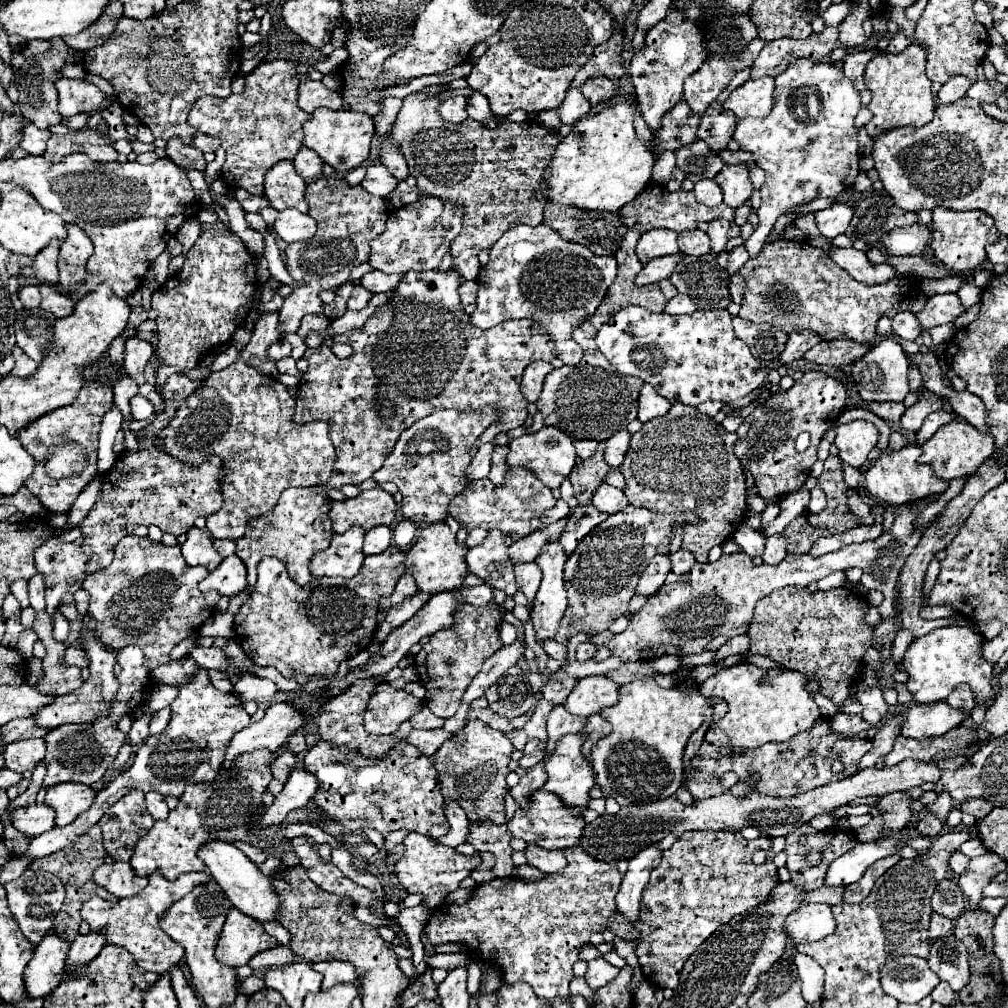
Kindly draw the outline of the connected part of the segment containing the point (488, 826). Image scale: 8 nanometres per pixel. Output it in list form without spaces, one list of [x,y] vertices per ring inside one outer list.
[[[490,821],[470,823],[468,843],[474,845],[478,853],[490,851],[496,857],[496,865],[492,869],[494,877],[510,877],[512,875],[512,847],[510,847],[510,835],[506,831],[506,825],[494,825]]]

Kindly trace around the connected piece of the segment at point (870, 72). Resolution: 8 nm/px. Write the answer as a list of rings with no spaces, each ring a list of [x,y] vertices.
[[[918,45],[906,47],[902,53],[878,53],[866,67],[864,81],[866,87],[872,91],[870,111],[874,117],[864,127],[870,137],[876,137],[894,127],[922,127],[930,123],[934,113],[934,95],[930,91],[932,81],[926,77],[926,53]]]

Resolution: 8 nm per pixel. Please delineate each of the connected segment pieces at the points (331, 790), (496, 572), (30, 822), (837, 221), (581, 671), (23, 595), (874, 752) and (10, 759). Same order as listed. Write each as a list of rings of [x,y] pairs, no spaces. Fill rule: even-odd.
[[[322,741],[306,753],[304,769],[320,783],[314,803],[350,831],[360,831],[360,827],[368,823],[382,835],[398,829],[416,831],[434,839],[446,835],[444,797],[436,779],[438,773],[432,767],[432,757],[420,753],[406,741],[392,749],[392,755],[384,755],[378,761],[364,759],[356,755],[356,751],[332,747]]]
[[[488,531],[482,545],[472,547],[466,555],[468,569],[480,577],[486,585],[504,591],[508,597],[514,597],[518,591],[514,581],[514,565],[508,557],[508,547],[512,539],[500,531]]]
[[[34,803],[28,807],[20,807],[12,815],[12,825],[22,831],[26,837],[40,835],[55,826],[55,811],[44,803]]]
[[[834,203],[832,207],[814,213],[816,215],[816,225],[818,231],[826,237],[826,239],[834,239],[836,235],[844,233],[850,225],[850,219],[854,215],[854,207],[846,205],[846,203]]]
[[[610,657],[606,661],[572,661],[560,667],[560,671],[572,675],[572,677],[588,677],[588,675],[604,675],[612,669],[620,669],[624,665],[624,661],[620,661],[618,657]]]
[[[24,579],[16,581],[16,583],[10,587],[12,595],[14,595],[14,597],[20,601],[20,609],[26,609],[26,607],[30,607],[30,603],[28,603],[28,591],[26,591],[26,587],[28,587],[28,583],[26,583]]]
[[[894,715],[894,717],[882,721],[882,725],[878,727],[876,737],[872,739],[872,749],[870,749],[870,751],[860,759],[860,763],[858,763],[858,771],[860,771],[860,769],[874,767],[878,759],[882,759],[884,755],[890,753],[894,739],[900,735],[900,729],[898,729],[900,723],[902,723],[902,717],[900,717],[900,715]]]
[[[26,739],[26,741],[16,741],[6,745],[2,755],[8,769],[16,773],[26,773],[36,769],[38,761],[44,759],[44,753],[46,753],[44,739]]]

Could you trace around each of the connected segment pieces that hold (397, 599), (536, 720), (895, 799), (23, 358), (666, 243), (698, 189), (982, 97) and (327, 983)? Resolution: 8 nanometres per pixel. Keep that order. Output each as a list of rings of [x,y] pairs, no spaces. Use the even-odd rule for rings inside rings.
[[[402,575],[400,577],[400,581],[398,581],[398,585],[396,585],[396,589],[394,589],[394,593],[390,595],[390,597],[384,597],[382,601],[380,601],[380,609],[390,609],[390,607],[396,607],[398,603],[402,603],[404,599],[410,599],[410,597],[414,597],[418,593],[418,587],[416,587],[416,583],[414,583],[414,579],[412,579],[412,575]]]
[[[540,701],[532,713],[532,717],[528,719],[528,723],[524,725],[524,731],[530,739],[540,739],[546,741],[546,717],[548,713],[554,709],[554,705],[550,705],[548,701]]]
[[[898,791],[898,793],[890,793],[890,795],[880,797],[878,807],[884,817],[884,833],[882,835],[894,833],[894,831],[906,827],[906,823],[912,817],[910,803],[912,803],[912,797],[906,791]]]
[[[14,347],[12,355],[14,355],[14,359],[16,359],[14,369],[10,371],[12,377],[30,377],[30,375],[34,375],[34,371],[38,369],[38,365],[36,365],[20,347]]]
[[[652,229],[642,233],[638,245],[636,245],[636,255],[640,259],[640,263],[648,263],[654,257],[664,257],[664,255],[672,255],[678,253],[678,245],[676,245],[676,233],[670,229]]]
[[[712,179],[696,183],[694,185],[694,195],[696,195],[698,203],[702,203],[706,207],[718,207],[722,203],[722,189]]]
[[[976,81],[968,89],[966,97],[976,99],[978,103],[994,103],[1004,91],[1006,91],[1006,85],[1002,85],[998,81]]]
[[[322,961],[322,963],[314,963],[312,967],[324,975],[322,991],[330,989],[336,983],[346,983],[346,981],[356,983],[358,981],[358,973],[346,961]]]

